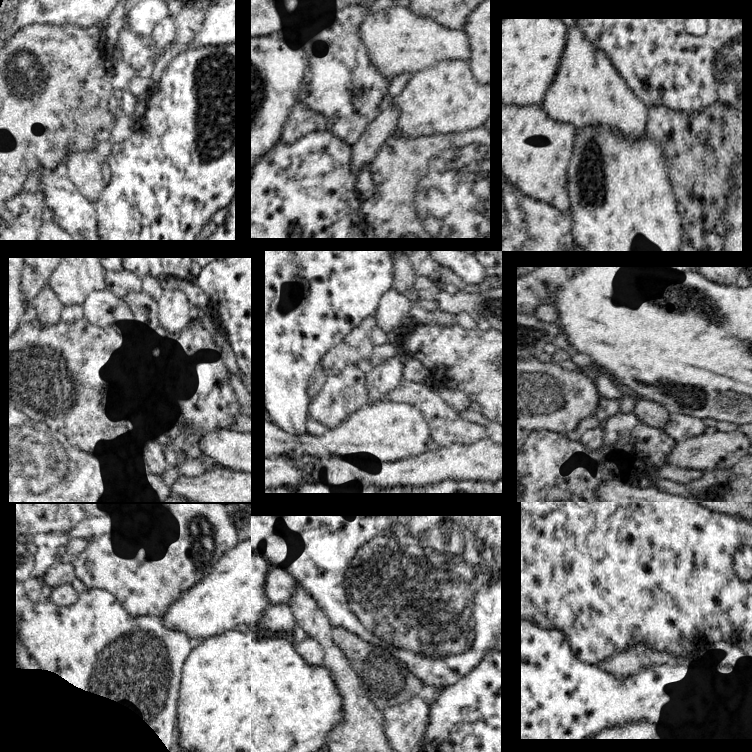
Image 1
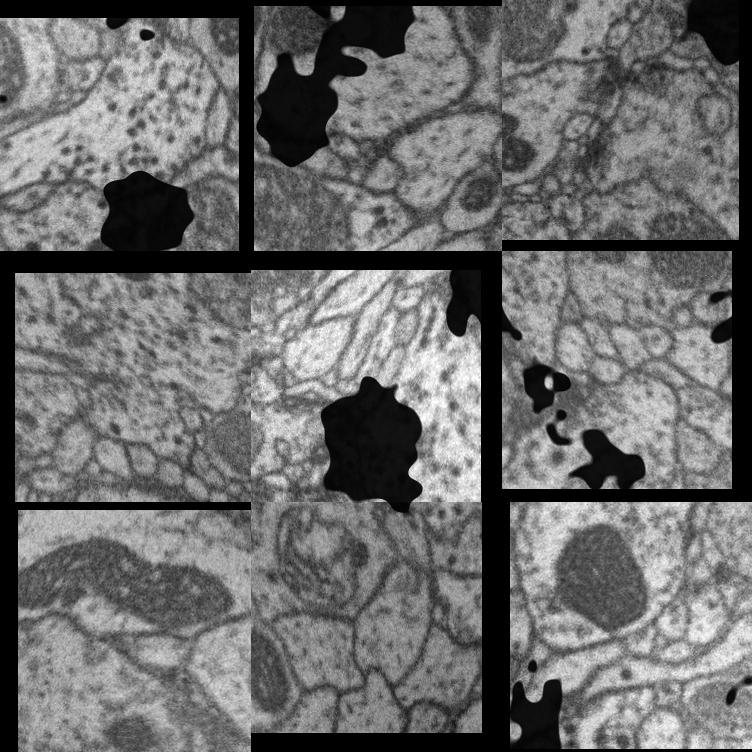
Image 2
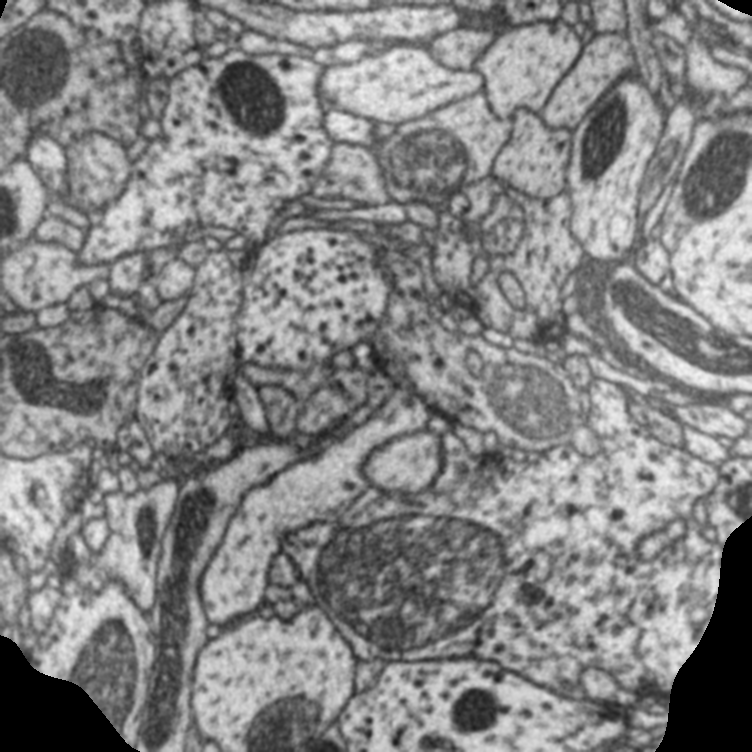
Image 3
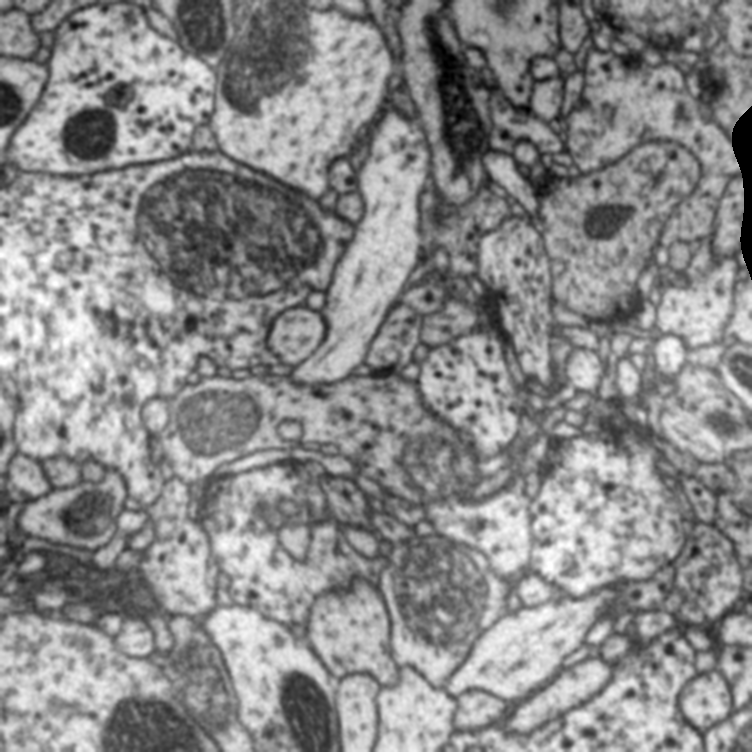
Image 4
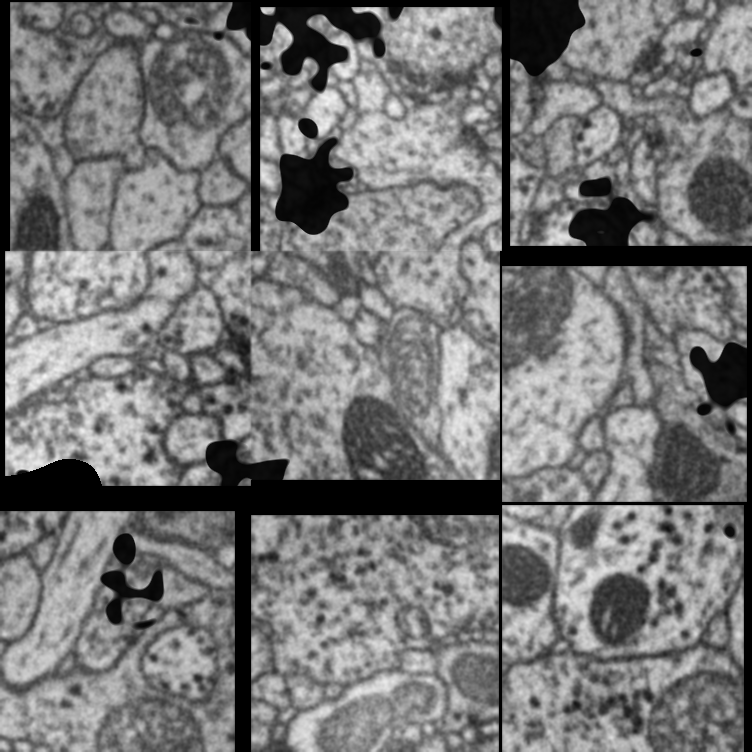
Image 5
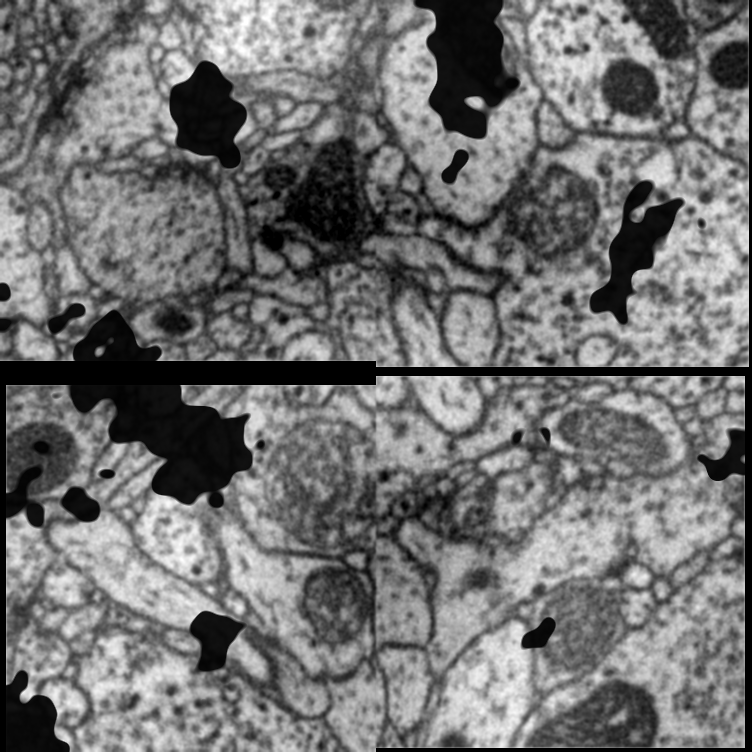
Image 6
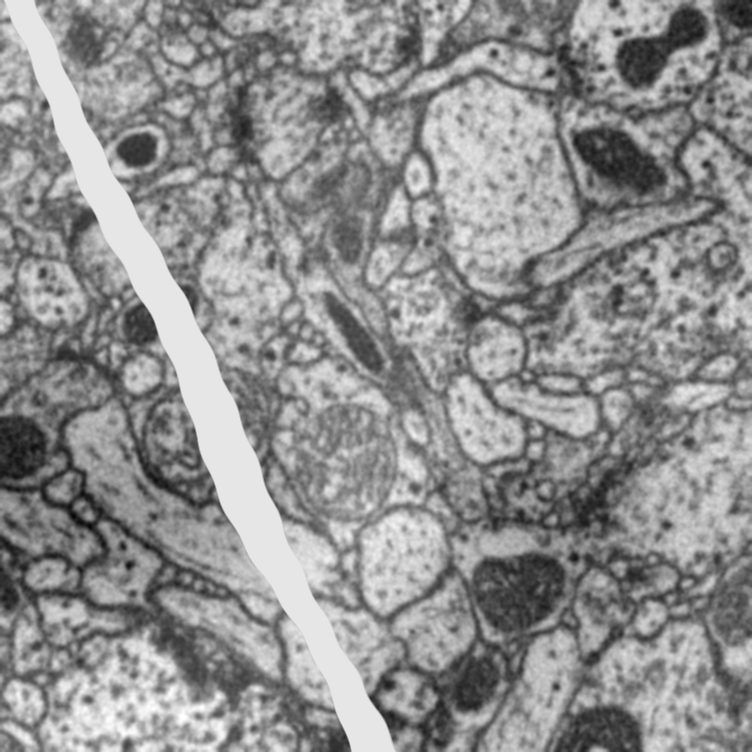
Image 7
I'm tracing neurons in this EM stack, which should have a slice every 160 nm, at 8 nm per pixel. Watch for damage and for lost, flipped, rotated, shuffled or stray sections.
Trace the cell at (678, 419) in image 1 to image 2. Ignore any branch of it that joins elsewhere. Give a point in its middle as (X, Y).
(114, 455)

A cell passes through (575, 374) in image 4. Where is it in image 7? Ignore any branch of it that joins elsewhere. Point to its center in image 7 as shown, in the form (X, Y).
(140, 375)

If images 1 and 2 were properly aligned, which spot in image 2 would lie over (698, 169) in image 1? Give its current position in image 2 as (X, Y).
(191, 732)

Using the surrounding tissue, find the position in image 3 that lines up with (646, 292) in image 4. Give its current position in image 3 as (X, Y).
(62, 325)

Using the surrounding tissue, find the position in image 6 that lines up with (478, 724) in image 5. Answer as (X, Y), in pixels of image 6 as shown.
(530, 463)

